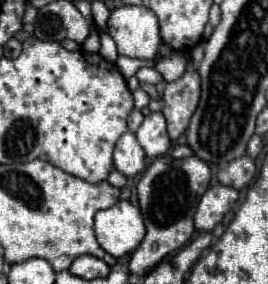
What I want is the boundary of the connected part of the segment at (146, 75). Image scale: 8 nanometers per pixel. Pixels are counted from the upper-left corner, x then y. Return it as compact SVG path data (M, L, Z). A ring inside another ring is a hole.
M141 67L141 69L137 71L137 79L139 79L141 83L151 83L151 85L157 85L157 83L163 81L161 73L159 73L157 69L153 69L153 67Z

